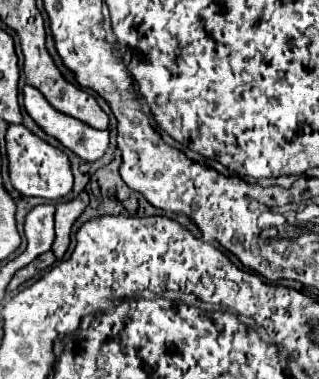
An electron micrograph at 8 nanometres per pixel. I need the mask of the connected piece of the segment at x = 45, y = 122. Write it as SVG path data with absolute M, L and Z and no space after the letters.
M25 86L23 88L23 96L25 96L25 108L27 108L29 116L49 136L57 138L65 148L75 152L79 158L83 158L87 162L95 162L95 160L99 160L107 152L107 148L109 148L109 130L95 130L93 126L87 126L85 122L79 122L77 118L71 118L71 116L55 110L47 100L43 100L43 94L39 94L39 90L35 90L33 86Z

